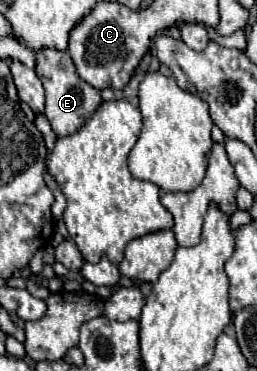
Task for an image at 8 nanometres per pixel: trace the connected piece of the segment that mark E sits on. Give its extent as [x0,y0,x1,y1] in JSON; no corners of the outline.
[36,50,102,138]

